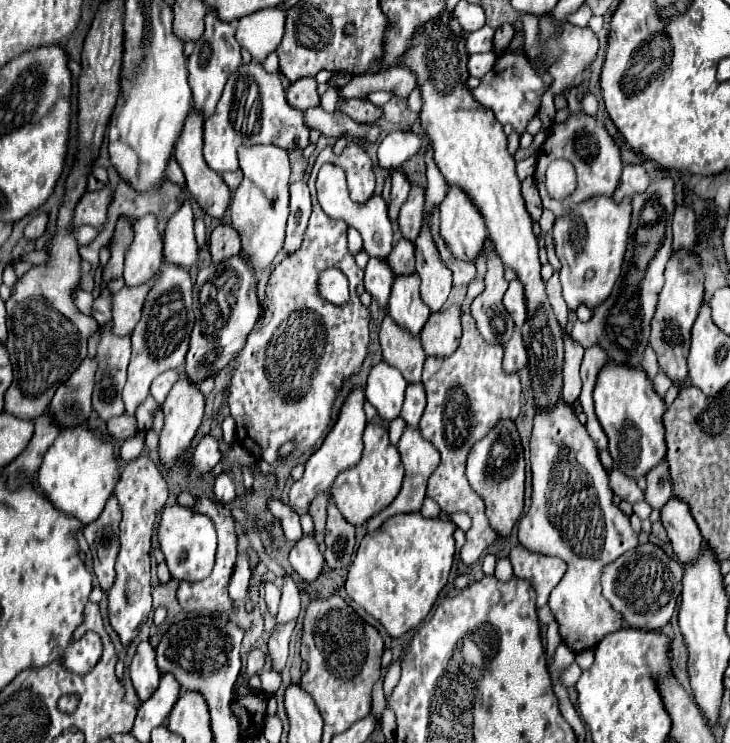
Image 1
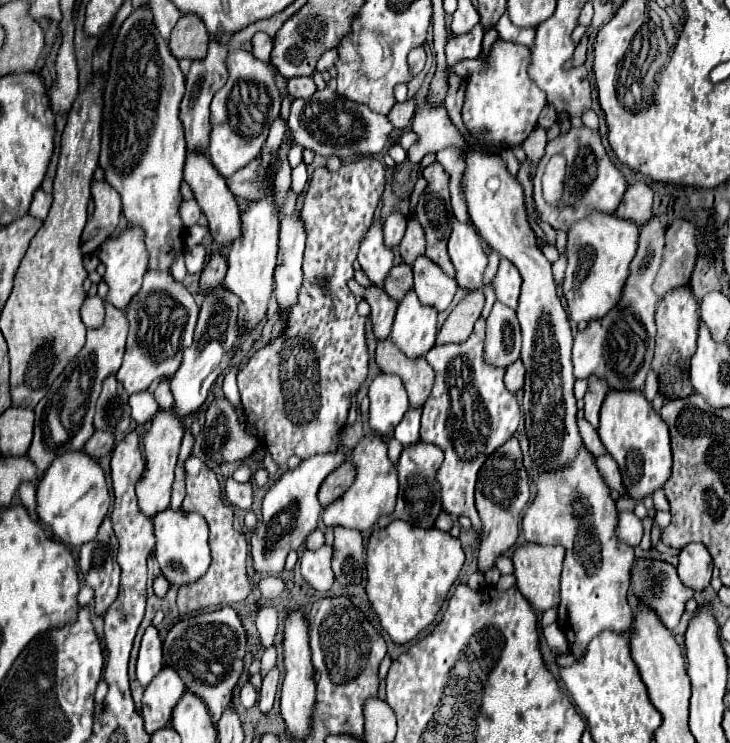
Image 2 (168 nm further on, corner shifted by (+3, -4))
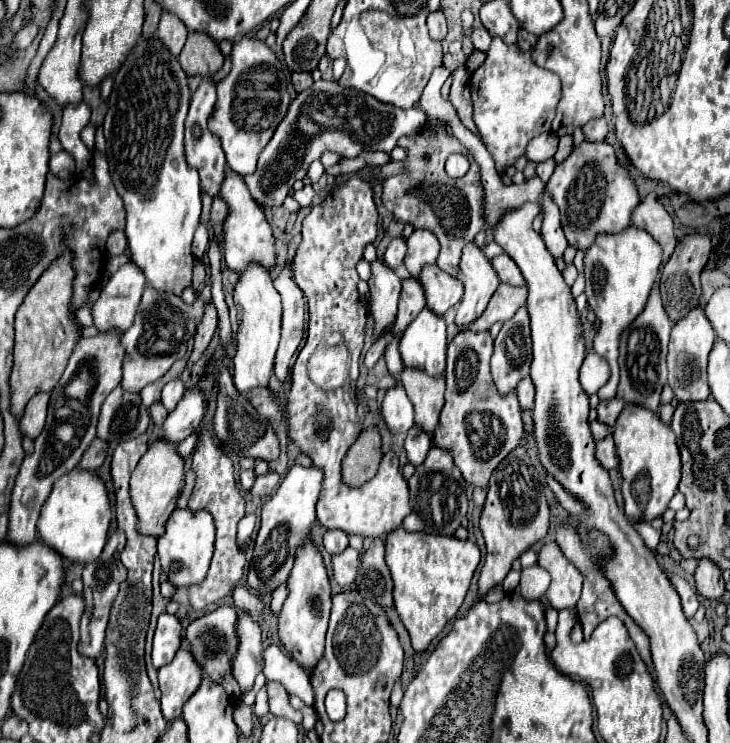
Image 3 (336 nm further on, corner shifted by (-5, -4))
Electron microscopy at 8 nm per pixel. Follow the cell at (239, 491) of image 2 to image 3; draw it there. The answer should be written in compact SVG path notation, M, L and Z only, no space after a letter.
M268 471L266 475L262 475L262 477L256 477L256 481L254 481L254 485L252 485L252 489L250 489L250 493L252 493L252 497L268 497L272 491L274 491L274 487L278 485L278 473L274 473L274 471Z

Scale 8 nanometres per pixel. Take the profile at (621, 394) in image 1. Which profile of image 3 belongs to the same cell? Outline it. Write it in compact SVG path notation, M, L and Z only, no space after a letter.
M626 405L614 425L614 443L620 459L624 513L634 519L644 517L646 521L660 517L678 491L680 481L680 453L670 425L646 411L646 407Z

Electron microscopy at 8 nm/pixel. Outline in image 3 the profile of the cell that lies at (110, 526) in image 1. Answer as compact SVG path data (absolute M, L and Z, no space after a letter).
M112 533L106 547L104 547L104 551L102 551L102 555L96 561L86 563L84 573L82 573L84 601L86 601L86 613L88 613L88 617L84 617L84 623L88 621L88 629L84 627L86 633L82 633L82 639L80 639L80 653L86 655L86 657L92 657L92 659L98 657L98 653L102 651L112 603L118 595L120 583L126 579L126 567L120 563L120 551L118 549L120 549L120 541L114 539L114 533Z

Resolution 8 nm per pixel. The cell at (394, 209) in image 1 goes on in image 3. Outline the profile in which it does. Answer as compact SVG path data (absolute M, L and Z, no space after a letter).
M400 235L400 237L394 237L390 241L388 249L384 251L384 261L390 269L396 269L402 263L404 255L406 255L406 239Z

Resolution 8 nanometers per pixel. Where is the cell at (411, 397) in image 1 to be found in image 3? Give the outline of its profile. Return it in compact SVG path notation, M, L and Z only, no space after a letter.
M414 425L414 427L408 431L406 441L404 441L404 449L406 449L406 453L408 453L408 461L410 461L412 465L420 465L420 463L424 461L426 453L428 453L430 445L432 445L430 435L428 435L424 429L420 429L418 425Z

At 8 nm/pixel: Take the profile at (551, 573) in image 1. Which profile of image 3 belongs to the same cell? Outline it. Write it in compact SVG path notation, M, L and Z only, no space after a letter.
M548 541L538 551L538 565L546 569L552 577L546 597L554 609L574 609L580 599L582 575L580 571L562 555L554 541Z

